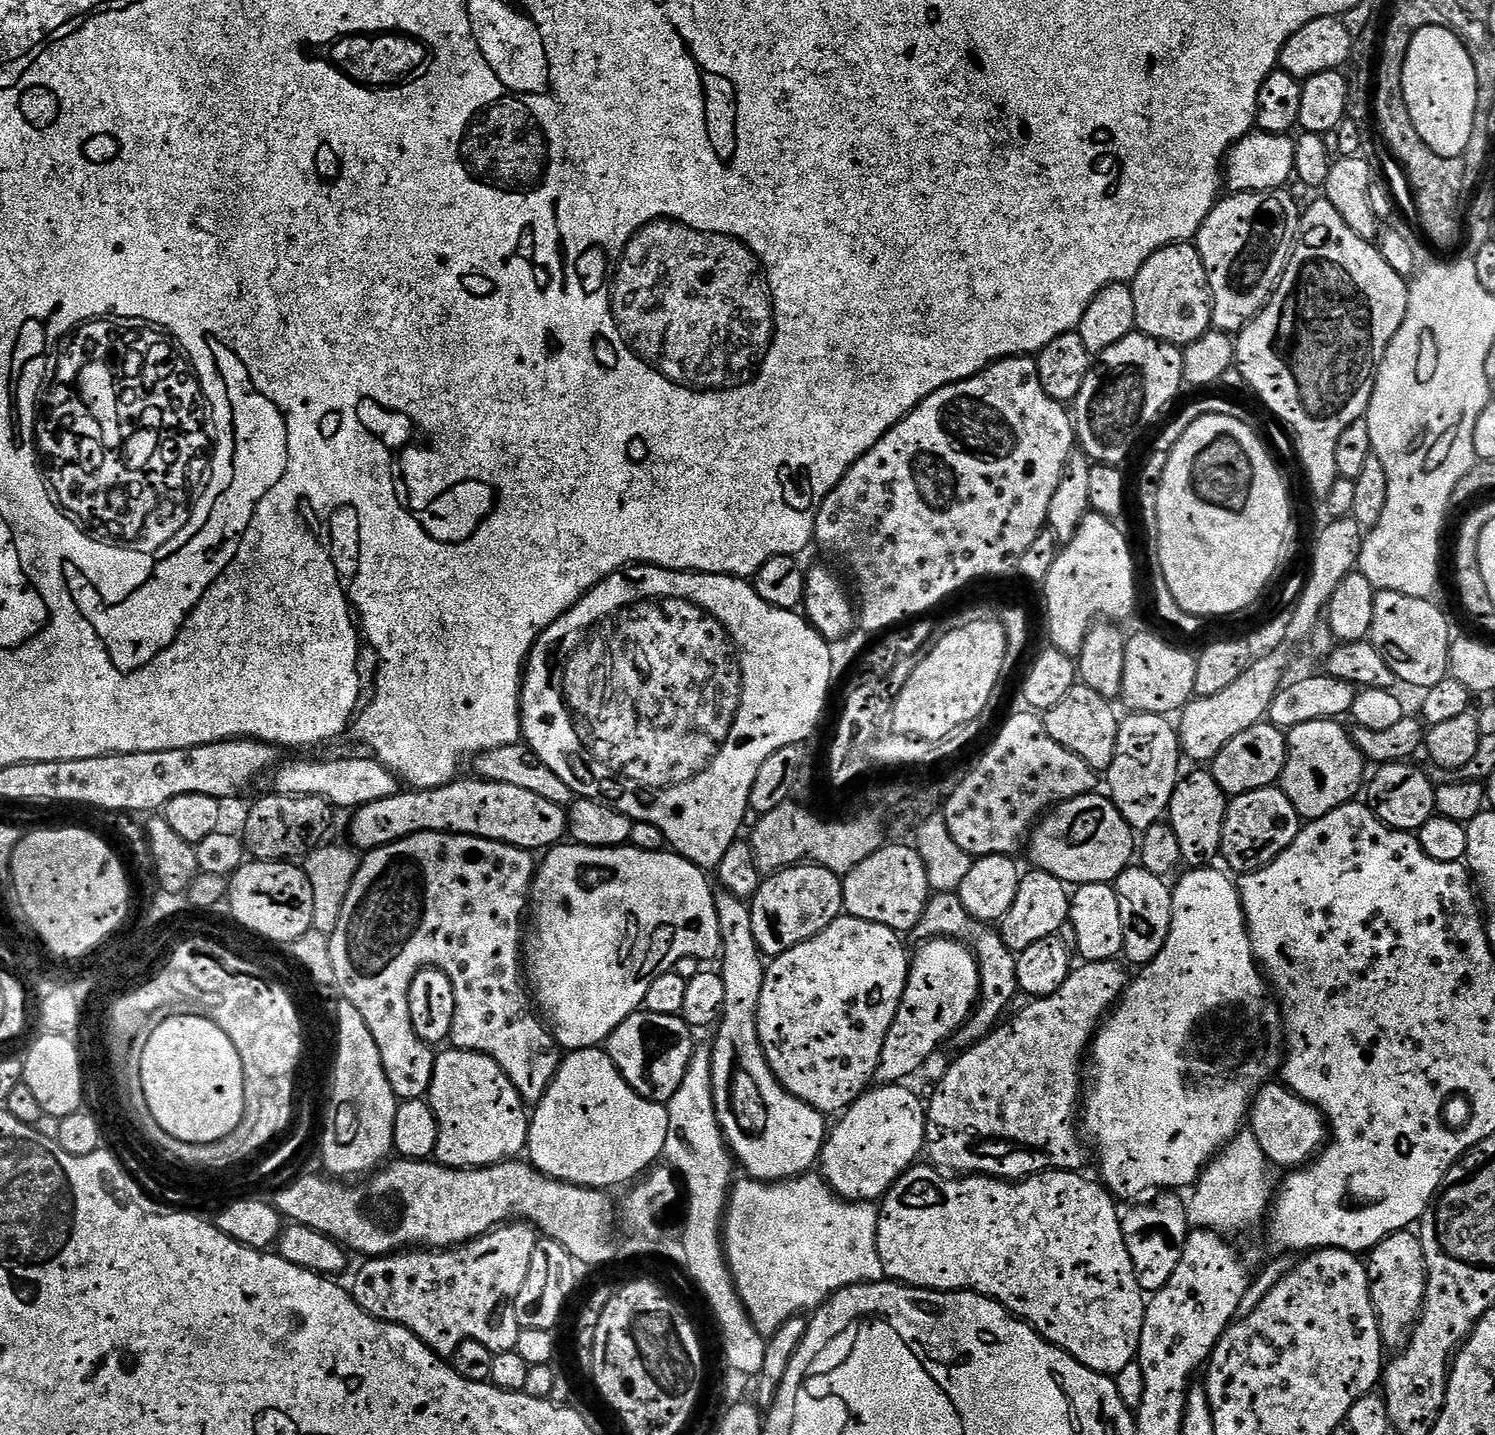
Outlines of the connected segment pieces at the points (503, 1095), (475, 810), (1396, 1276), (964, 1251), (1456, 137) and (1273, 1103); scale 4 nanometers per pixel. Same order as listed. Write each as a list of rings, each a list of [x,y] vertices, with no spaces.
[[[455,1046],[449,1047],[449,1049],[449,1052],[443,1053],[441,1051],[436,1057],[434,1074],[432,1075],[432,1081],[428,1087],[428,1095],[426,1097],[428,1105],[434,1110],[434,1118],[438,1118],[438,1142],[436,1143],[434,1153],[435,1159],[446,1168],[488,1168],[492,1164],[503,1164],[506,1160],[517,1159],[528,1147],[528,1121],[530,1119],[530,1112],[524,1100],[518,1094],[514,1082],[510,1082],[510,1078],[504,1073],[502,1066],[498,1066],[498,1062],[494,1062],[494,1058],[483,1056],[480,1052],[466,1052],[463,1048]]]
[[[458,778],[441,788],[401,790],[390,798],[381,798],[379,802],[370,802],[355,809],[351,843],[357,849],[371,850],[414,834],[451,832],[453,836],[473,836],[515,848],[547,850],[556,847],[558,843],[557,837],[548,836],[551,824],[556,827],[560,838],[569,835],[567,811],[557,811],[560,813],[552,820],[548,812],[551,812],[549,809],[553,805],[547,798],[533,794],[531,790],[522,790],[519,786],[506,786],[502,782],[464,779]]]
[[[1412,1230],[1390,1234],[1367,1253],[1366,1267],[1370,1298],[1378,1318],[1380,1336],[1389,1349],[1403,1349],[1424,1308],[1424,1295],[1428,1281],[1428,1267],[1426,1258],[1422,1254],[1422,1242],[1419,1235]]]
[[[920,1162],[901,1174],[898,1182],[883,1197],[879,1205],[880,1221],[878,1222],[878,1254],[884,1267],[887,1279],[897,1284],[909,1284],[911,1288],[929,1288],[931,1292],[978,1292],[981,1296],[989,1296],[1008,1309],[1014,1316],[1019,1316],[1026,1324],[1032,1325],[1044,1339],[1055,1344],[1064,1352],[1069,1352],[1075,1360],[1082,1362],[1090,1370],[1103,1372],[1105,1376],[1115,1377],[1125,1366],[1130,1366],[1137,1359],[1144,1325],[1146,1294],[1138,1286],[1136,1271],[1132,1265],[1130,1254],[1126,1250],[1126,1242],[1122,1234],[1121,1209],[1111,1192],[1103,1183],[1095,1179],[1087,1180],[1080,1172],[1042,1172],[1029,1176],[1019,1182],[1009,1182],[995,1176],[968,1174],[963,1178],[947,1180],[943,1171]]]
[[[1426,26],[1417,30],[1404,59],[1400,89],[1410,110],[1410,122],[1414,122],[1414,130],[1418,130],[1418,138],[1426,142],[1429,150],[1451,160],[1463,157],[1469,151],[1476,117],[1478,82],[1474,74],[1472,53],[1456,33],[1438,26]]]
[[[1265,1083],[1255,1093],[1250,1104],[1250,1130],[1262,1146],[1262,1154],[1269,1165],[1283,1170],[1295,1170],[1311,1164],[1320,1155],[1330,1132],[1320,1111],[1301,1096],[1294,1096],[1283,1083]]]

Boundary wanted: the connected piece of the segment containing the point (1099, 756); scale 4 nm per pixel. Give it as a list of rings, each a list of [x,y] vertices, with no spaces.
[[[1085,686],[1071,688],[1054,707],[1043,713],[1044,724],[1050,730],[1054,742],[1062,742],[1066,750],[1078,754],[1086,763],[1097,769],[1107,769],[1114,758],[1118,742],[1121,717],[1111,708],[1110,700],[1102,695],[1092,696],[1092,689]]]

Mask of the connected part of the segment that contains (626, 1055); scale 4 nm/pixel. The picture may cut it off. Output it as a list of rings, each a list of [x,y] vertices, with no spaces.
[[[637,1010],[608,1036],[606,1051],[622,1078],[636,1093],[655,1104],[667,1105],[682,1086],[690,1066],[694,1051],[692,1036],[693,1029],[688,1027],[681,1015]]]

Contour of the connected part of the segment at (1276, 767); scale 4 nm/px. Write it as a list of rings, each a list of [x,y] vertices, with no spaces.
[[[1261,722],[1250,726],[1250,730],[1242,730],[1242,734],[1238,734],[1238,738],[1230,738],[1230,742],[1226,742],[1226,746],[1222,746],[1222,750],[1218,750],[1218,754],[1210,761],[1210,771],[1214,782],[1218,782],[1218,786],[1224,791],[1224,795],[1231,798],[1250,794],[1254,790],[1273,787],[1283,777],[1287,761],[1288,737],[1285,729],[1276,728],[1267,722]]]

